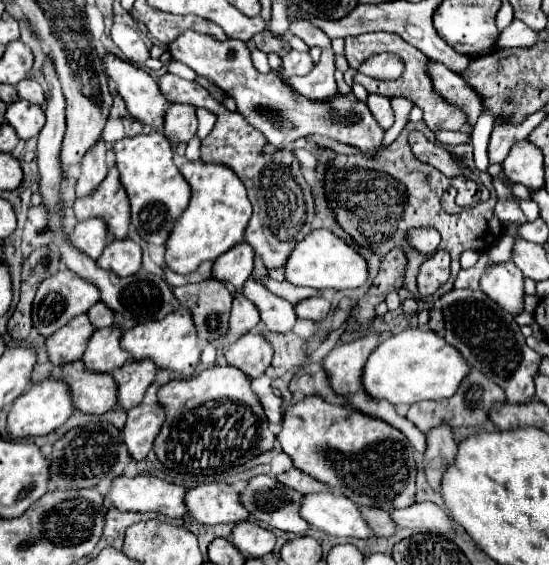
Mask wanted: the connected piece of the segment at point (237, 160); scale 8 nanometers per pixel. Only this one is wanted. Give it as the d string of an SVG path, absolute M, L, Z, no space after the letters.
M165 73L159 79L159 89L165 95L169 103L189 103L199 105L217 115L217 123L211 131L211 135L201 141L201 161L203 163L219 163L229 165L237 173L237 177L245 183L249 201L253 205L253 217L245 231L245 241L257 251L265 267L283 267L293 245L297 241L305 239L305 235L311 233L311 221L313 221L313 197L307 181L301 175L301 169L297 165L297 159L291 151L279 151L271 157L261 155L259 151L265 145L265 137L261 131L247 125L247 121L235 111L227 111L223 103L213 99L207 89L203 89L195 81L179 79L177 75Z

